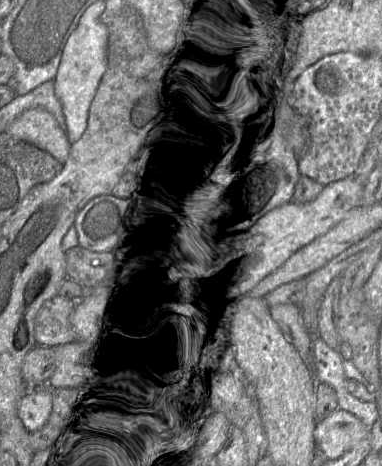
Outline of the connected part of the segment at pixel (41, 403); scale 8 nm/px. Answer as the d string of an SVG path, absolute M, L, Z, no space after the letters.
M29 389L17 407L19 418L30 432L41 431L48 424L53 407L52 392L47 389Z

